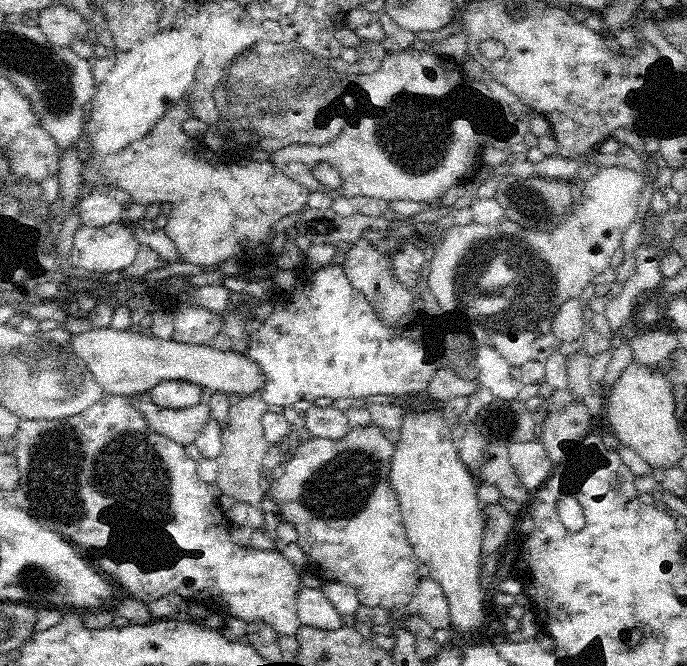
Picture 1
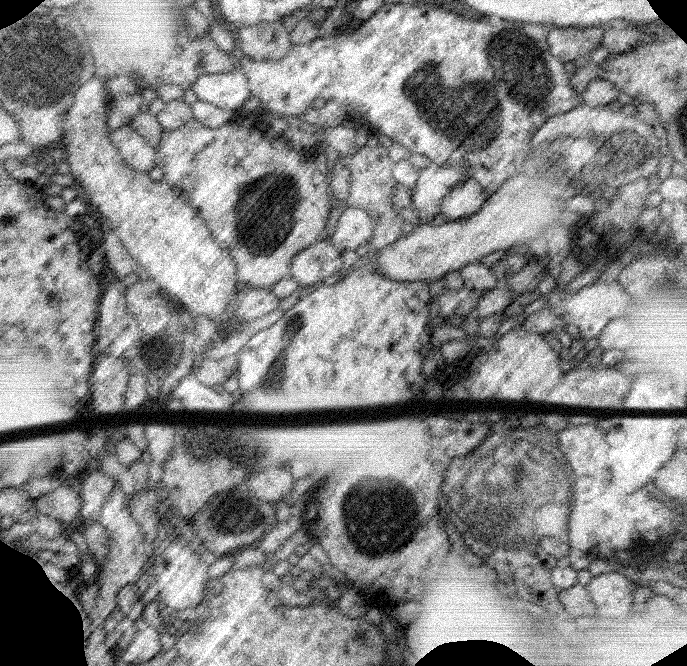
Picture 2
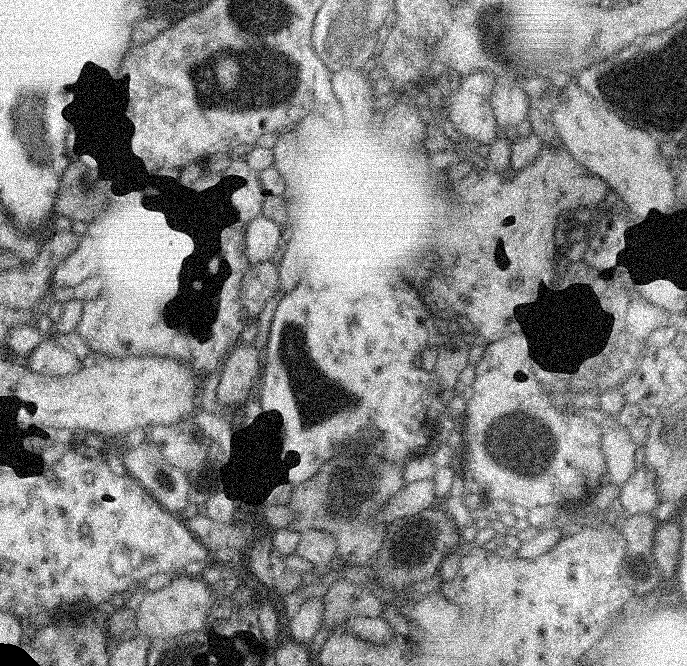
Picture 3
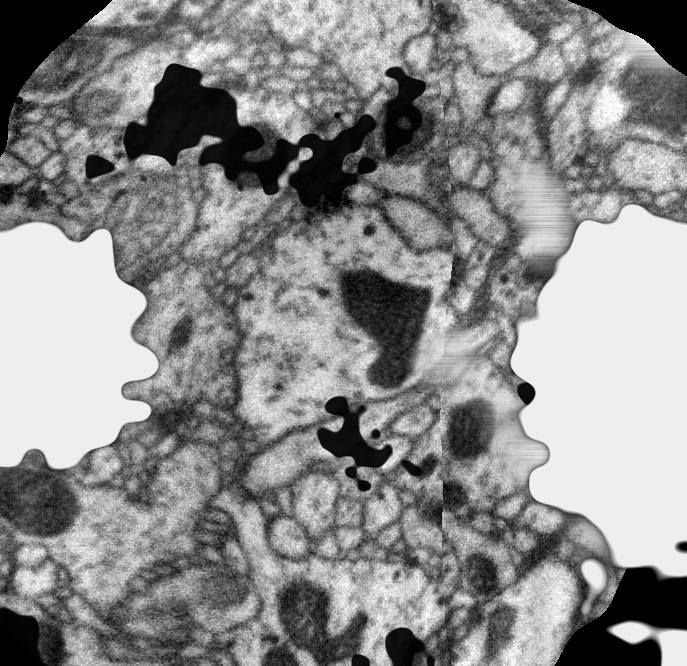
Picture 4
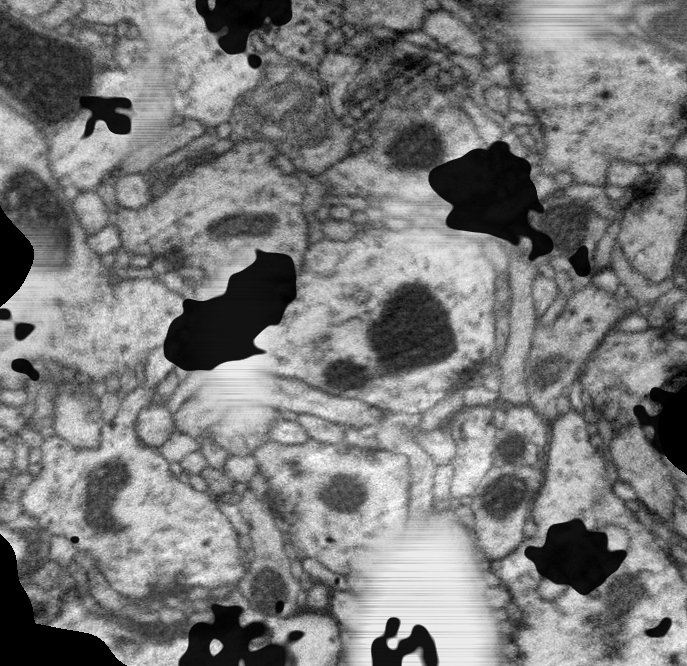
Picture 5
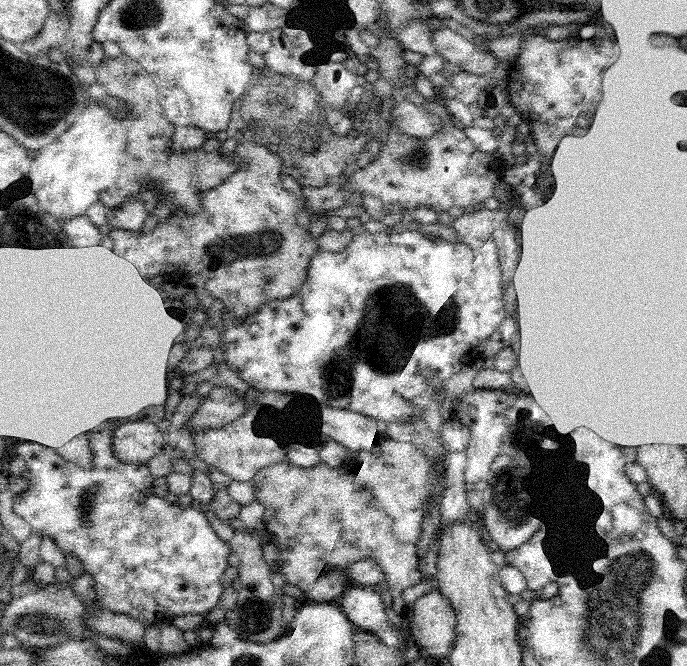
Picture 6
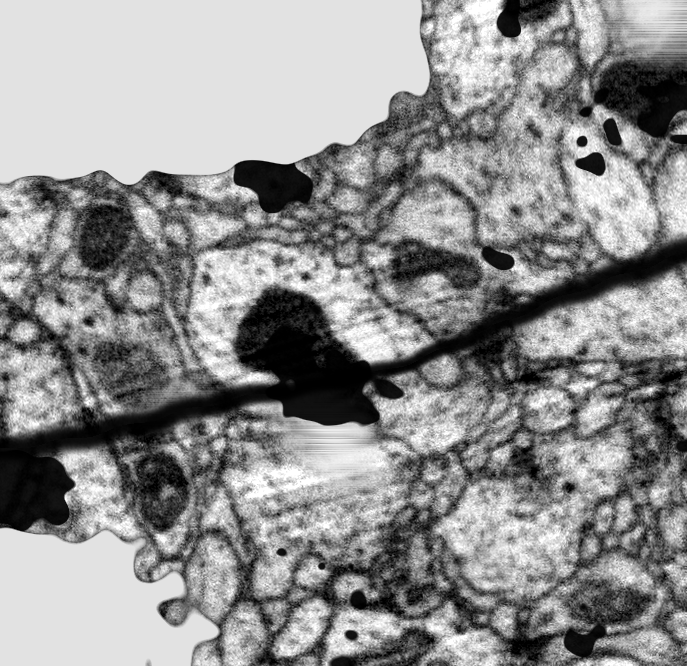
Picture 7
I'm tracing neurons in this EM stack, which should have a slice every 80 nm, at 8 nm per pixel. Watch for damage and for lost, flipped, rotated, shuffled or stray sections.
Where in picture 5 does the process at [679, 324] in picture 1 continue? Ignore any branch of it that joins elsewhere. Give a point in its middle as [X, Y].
[646, 295]

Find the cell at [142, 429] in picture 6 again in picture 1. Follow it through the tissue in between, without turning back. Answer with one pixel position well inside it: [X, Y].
[171, 395]

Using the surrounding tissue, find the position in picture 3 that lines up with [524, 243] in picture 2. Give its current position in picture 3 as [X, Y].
[381, 117]

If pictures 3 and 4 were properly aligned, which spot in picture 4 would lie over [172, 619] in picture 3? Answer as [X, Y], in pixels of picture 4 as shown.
[650, 153]

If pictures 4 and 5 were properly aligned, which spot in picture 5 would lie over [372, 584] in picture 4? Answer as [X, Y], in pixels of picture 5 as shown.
[184, 506]

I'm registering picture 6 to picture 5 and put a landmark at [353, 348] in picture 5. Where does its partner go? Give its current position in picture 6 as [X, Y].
[348, 359]

